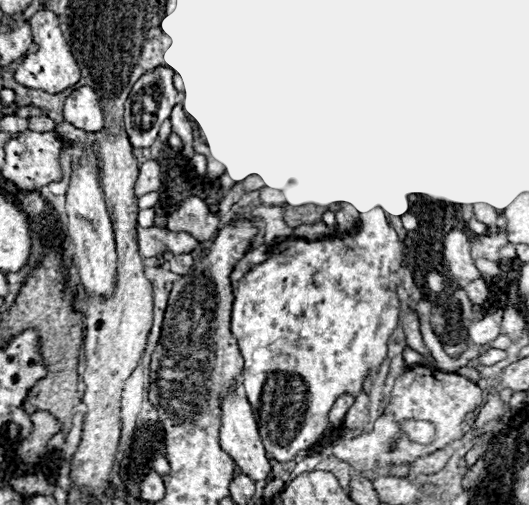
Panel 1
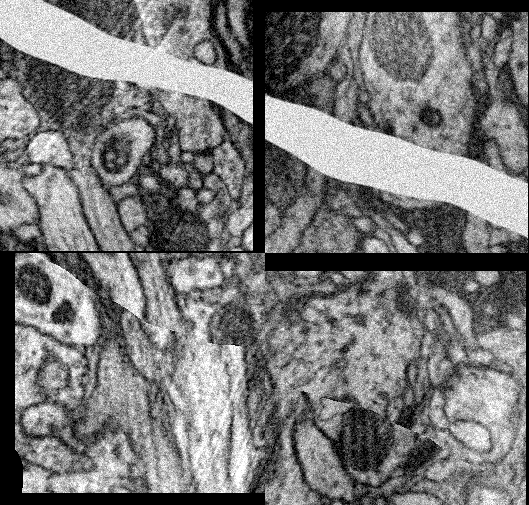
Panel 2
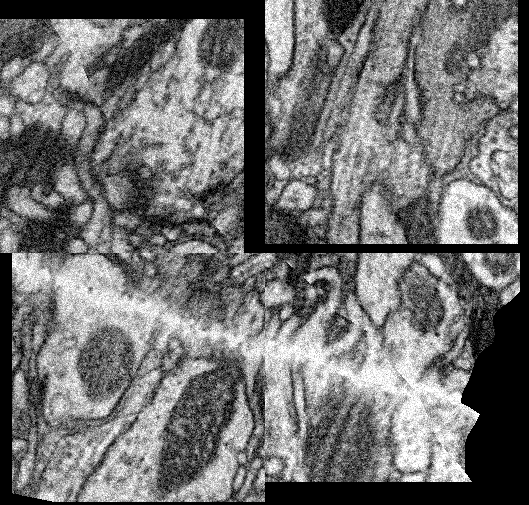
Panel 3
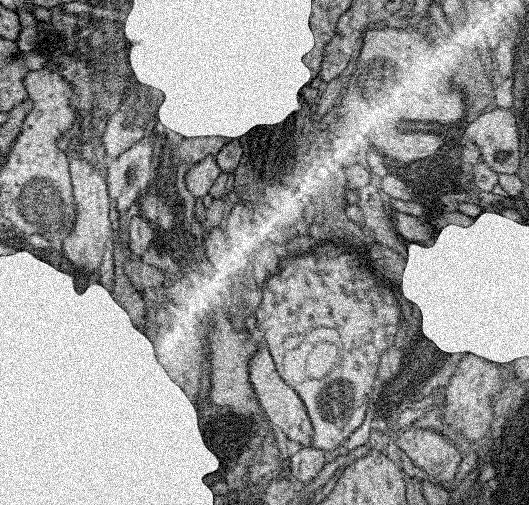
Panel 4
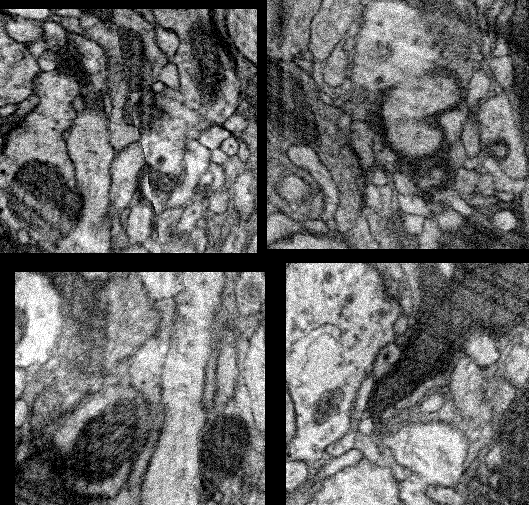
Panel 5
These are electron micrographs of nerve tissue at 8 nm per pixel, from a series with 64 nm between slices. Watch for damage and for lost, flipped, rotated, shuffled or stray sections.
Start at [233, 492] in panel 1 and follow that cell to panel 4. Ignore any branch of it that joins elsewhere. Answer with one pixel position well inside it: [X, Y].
[306, 464]

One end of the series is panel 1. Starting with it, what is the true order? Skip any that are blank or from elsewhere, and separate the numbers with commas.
1, 2, 3, 4, 5

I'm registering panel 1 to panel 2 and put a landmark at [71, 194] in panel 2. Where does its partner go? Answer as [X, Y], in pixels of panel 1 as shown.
[100, 159]

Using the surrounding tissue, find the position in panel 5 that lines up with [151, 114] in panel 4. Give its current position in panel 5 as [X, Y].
[145, 81]

